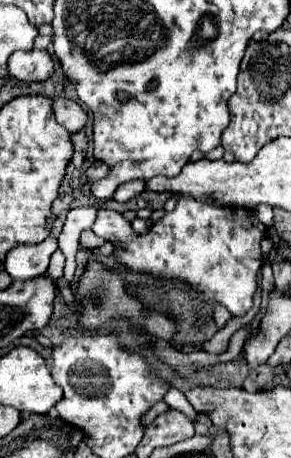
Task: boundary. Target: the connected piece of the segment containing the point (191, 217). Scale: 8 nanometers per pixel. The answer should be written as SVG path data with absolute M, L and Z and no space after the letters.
M179 198L173 212L165 214L153 228L137 236L131 224L115 210L99 210L91 230L115 244L115 256L121 264L153 276L179 278L201 292L201 304L207 314L215 302L223 304L233 316L243 316L253 306L257 292L257 270L261 268L261 238L267 228L255 210L219 208L203 200Z

